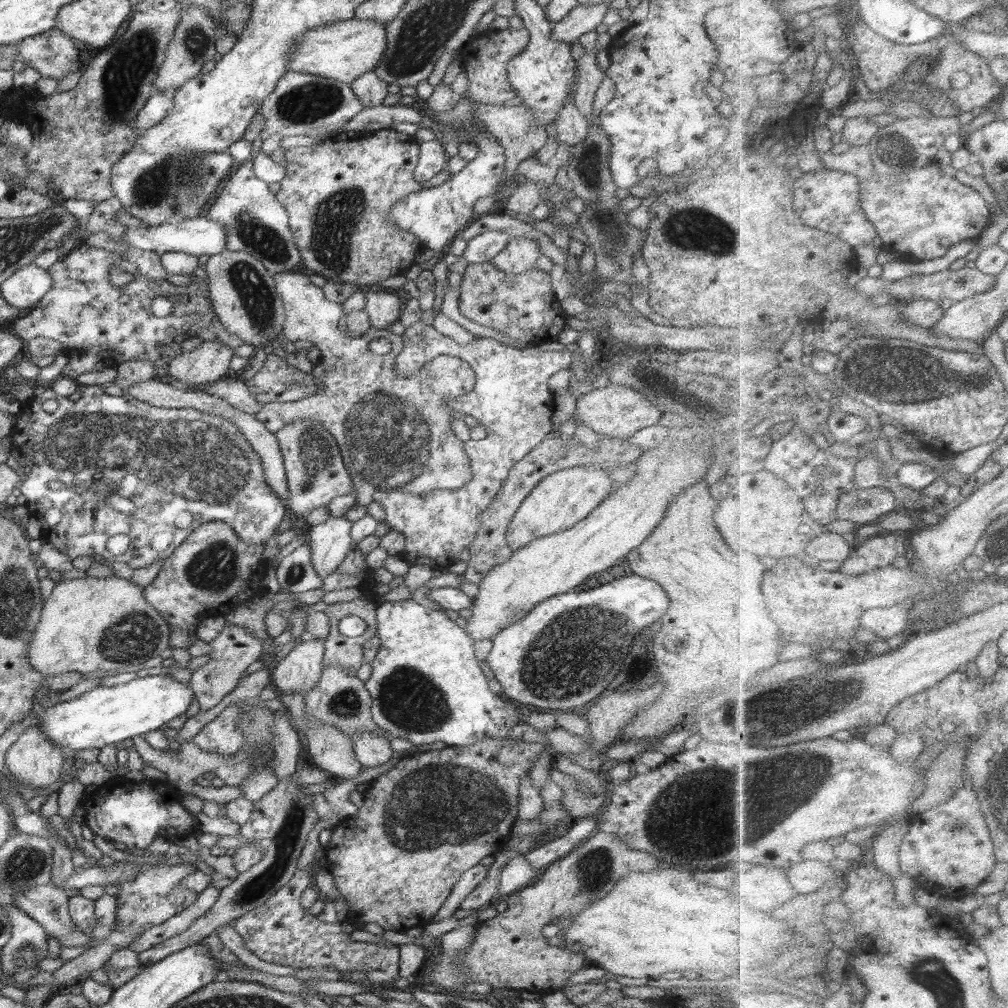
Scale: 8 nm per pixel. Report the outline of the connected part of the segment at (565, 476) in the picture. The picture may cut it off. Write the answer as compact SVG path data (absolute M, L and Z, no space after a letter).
M576 466L574 468L567 468L566 470L559 470L558 472L554 472L554 474L545 476L536 485L536 488L530 492L530 495L524 499L516 515L512 518L504 537L508 547L510 547L513 552L516 552L519 548L530 544L532 540L537 540L544 536L551 536L573 528L578 522L588 517L588 514L592 513L604 500L608 499L611 493L611 484L612 481L610 480L609 474L604 468L597 471L596 469L590 469L590 467Z

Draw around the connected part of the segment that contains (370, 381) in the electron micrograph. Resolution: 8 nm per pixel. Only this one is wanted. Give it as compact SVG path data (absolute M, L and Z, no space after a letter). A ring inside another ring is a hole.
M293 271L272 275L285 310L284 336L292 342L313 342L322 352L319 365L312 369L311 375L323 384L323 389L311 397L291 403L261 403L261 409L254 416L273 433L297 420L311 420L321 424L336 439L341 457L352 477L354 506L368 506L375 502L374 492L378 491L408 492L422 496L436 489L452 492L464 488L472 476L470 459L464 452L463 441L454 435L450 427L454 410L447 406L447 402L469 393L474 388L474 369L458 357L440 355L429 360L410 376L400 376L395 371L395 358L403 348L400 335L393 333L390 328L372 326L365 336L355 337L351 333L342 333L338 329L338 320L344 315L343 308L340 304L328 301L322 289L314 285L308 276ZM376 338L389 339L392 345L389 353L378 355L370 350L368 343Z

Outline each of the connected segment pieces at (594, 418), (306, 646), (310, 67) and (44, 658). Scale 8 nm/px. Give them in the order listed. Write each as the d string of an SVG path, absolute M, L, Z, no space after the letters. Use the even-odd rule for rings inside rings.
M608 384L606 387L580 395L575 402L574 418L594 430L598 436L629 439L638 430L658 424L662 415L659 406L652 404L640 392L624 385Z
M309 640L294 647L271 671L273 685L281 692L306 692L320 680L325 651L323 640Z
M350 19L304 32L290 56L288 71L307 73L350 85L362 74L373 71L386 50L386 23Z
M87 576L79 580L65 580L55 583L52 594L43 602L38 626L28 646L27 661L43 674L45 679L63 672L80 672L86 675L116 674L118 670L114 670L114 660L138 658L140 662L146 662L148 658L156 658L169 648L170 633L165 618L146 602L143 588L132 581L116 576L98 579Z

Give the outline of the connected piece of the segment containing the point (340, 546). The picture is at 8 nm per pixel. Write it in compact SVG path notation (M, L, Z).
M331 517L323 524L312 526L308 530L307 543L312 549L312 565L320 579L326 579L333 574L348 552L356 547L350 537L352 523L346 518Z

